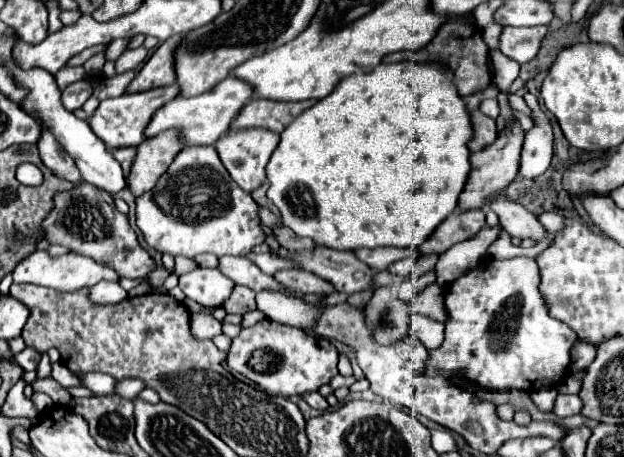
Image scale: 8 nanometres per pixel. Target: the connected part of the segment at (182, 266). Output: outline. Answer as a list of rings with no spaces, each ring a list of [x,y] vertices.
[[[181,255],[174,257],[174,259],[175,259],[174,273],[178,276],[186,274],[188,271],[192,271],[195,268],[197,268],[197,265],[193,261],[193,259],[186,258]]]

